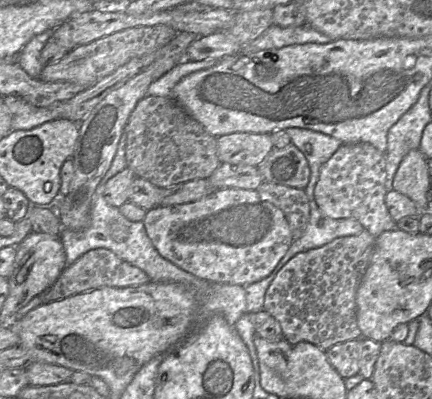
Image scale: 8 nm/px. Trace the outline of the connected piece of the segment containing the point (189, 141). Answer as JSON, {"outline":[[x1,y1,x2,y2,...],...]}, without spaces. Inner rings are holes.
{"outline":[[145,95,132,111,125,134,127,167,136,177,158,188,208,179,221,164,217,155,217,138,210,135,173,97]]}

